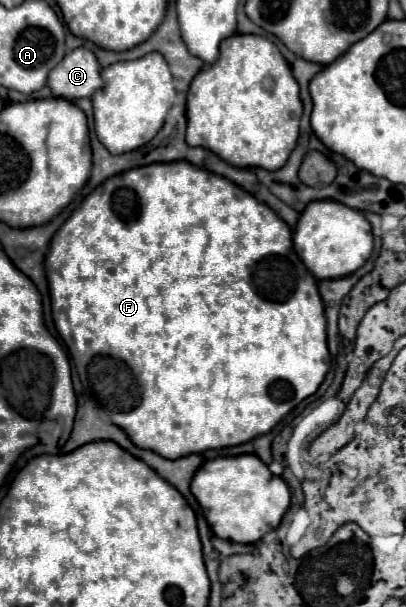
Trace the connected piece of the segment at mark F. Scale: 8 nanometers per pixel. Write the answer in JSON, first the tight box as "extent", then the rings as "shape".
{"extent":[46,162,330,460],"shape":[[[188,162],[150,164],[142,166],[140,170],[116,174],[100,184],[62,224],[46,256],[46,274],[52,294],[52,316],[82,382],[88,384],[100,408],[106,412],[112,424],[120,426],[128,434],[134,446],[152,450],[170,460],[212,448],[238,446],[256,436],[268,434],[288,412],[292,412],[304,398],[312,396],[318,390],[330,368],[326,316],[316,278],[302,266],[298,256],[292,256],[294,252],[290,234],[290,226],[280,220],[280,216],[272,208],[260,204],[252,194],[226,180],[224,176],[192,166]]]}

